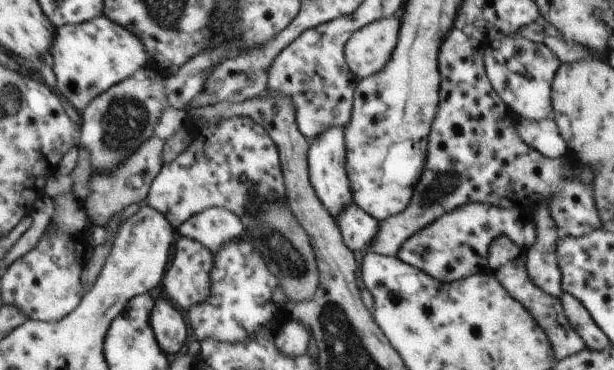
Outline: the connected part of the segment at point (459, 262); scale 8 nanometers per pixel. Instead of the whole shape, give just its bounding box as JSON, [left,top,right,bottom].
[397,203,538,284]

